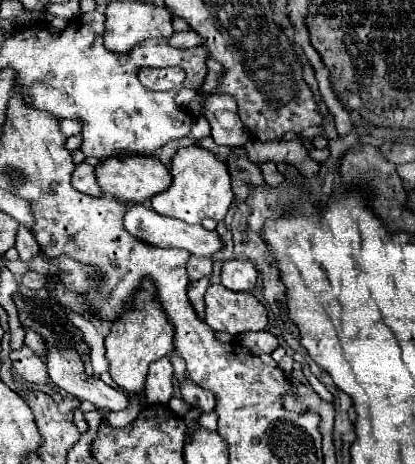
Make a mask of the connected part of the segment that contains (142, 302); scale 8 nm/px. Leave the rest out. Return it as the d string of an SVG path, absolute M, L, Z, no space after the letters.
M143 280L141 292L135 296L133 310L111 326L111 332L105 338L105 348L105 358L109 360L109 374L113 382L127 394L141 394L149 366L155 360L161 360L163 356L171 354L173 326L167 322L167 316L161 310L155 298L155 288L149 280Z

